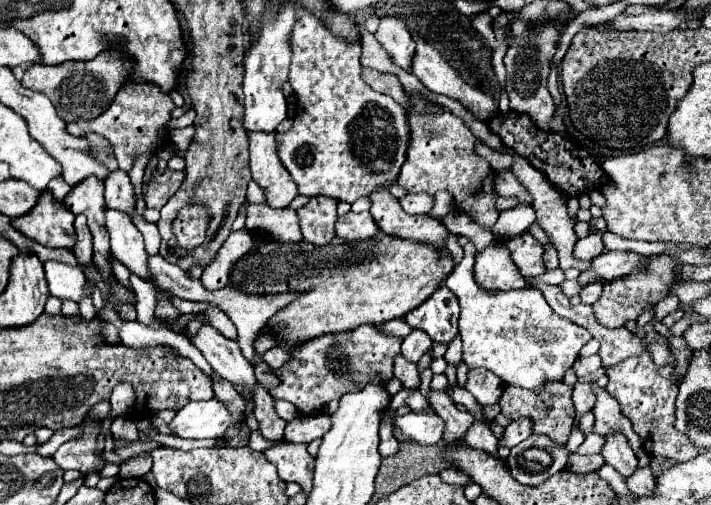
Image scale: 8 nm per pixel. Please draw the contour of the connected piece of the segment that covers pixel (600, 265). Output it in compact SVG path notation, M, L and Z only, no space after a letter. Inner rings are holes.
M607 252L607 254L593 258L591 270L581 272L579 282L583 286L587 286L591 282L609 282L613 278L621 278L621 276L631 274L645 260L647 260L647 256L635 254L635 252Z

